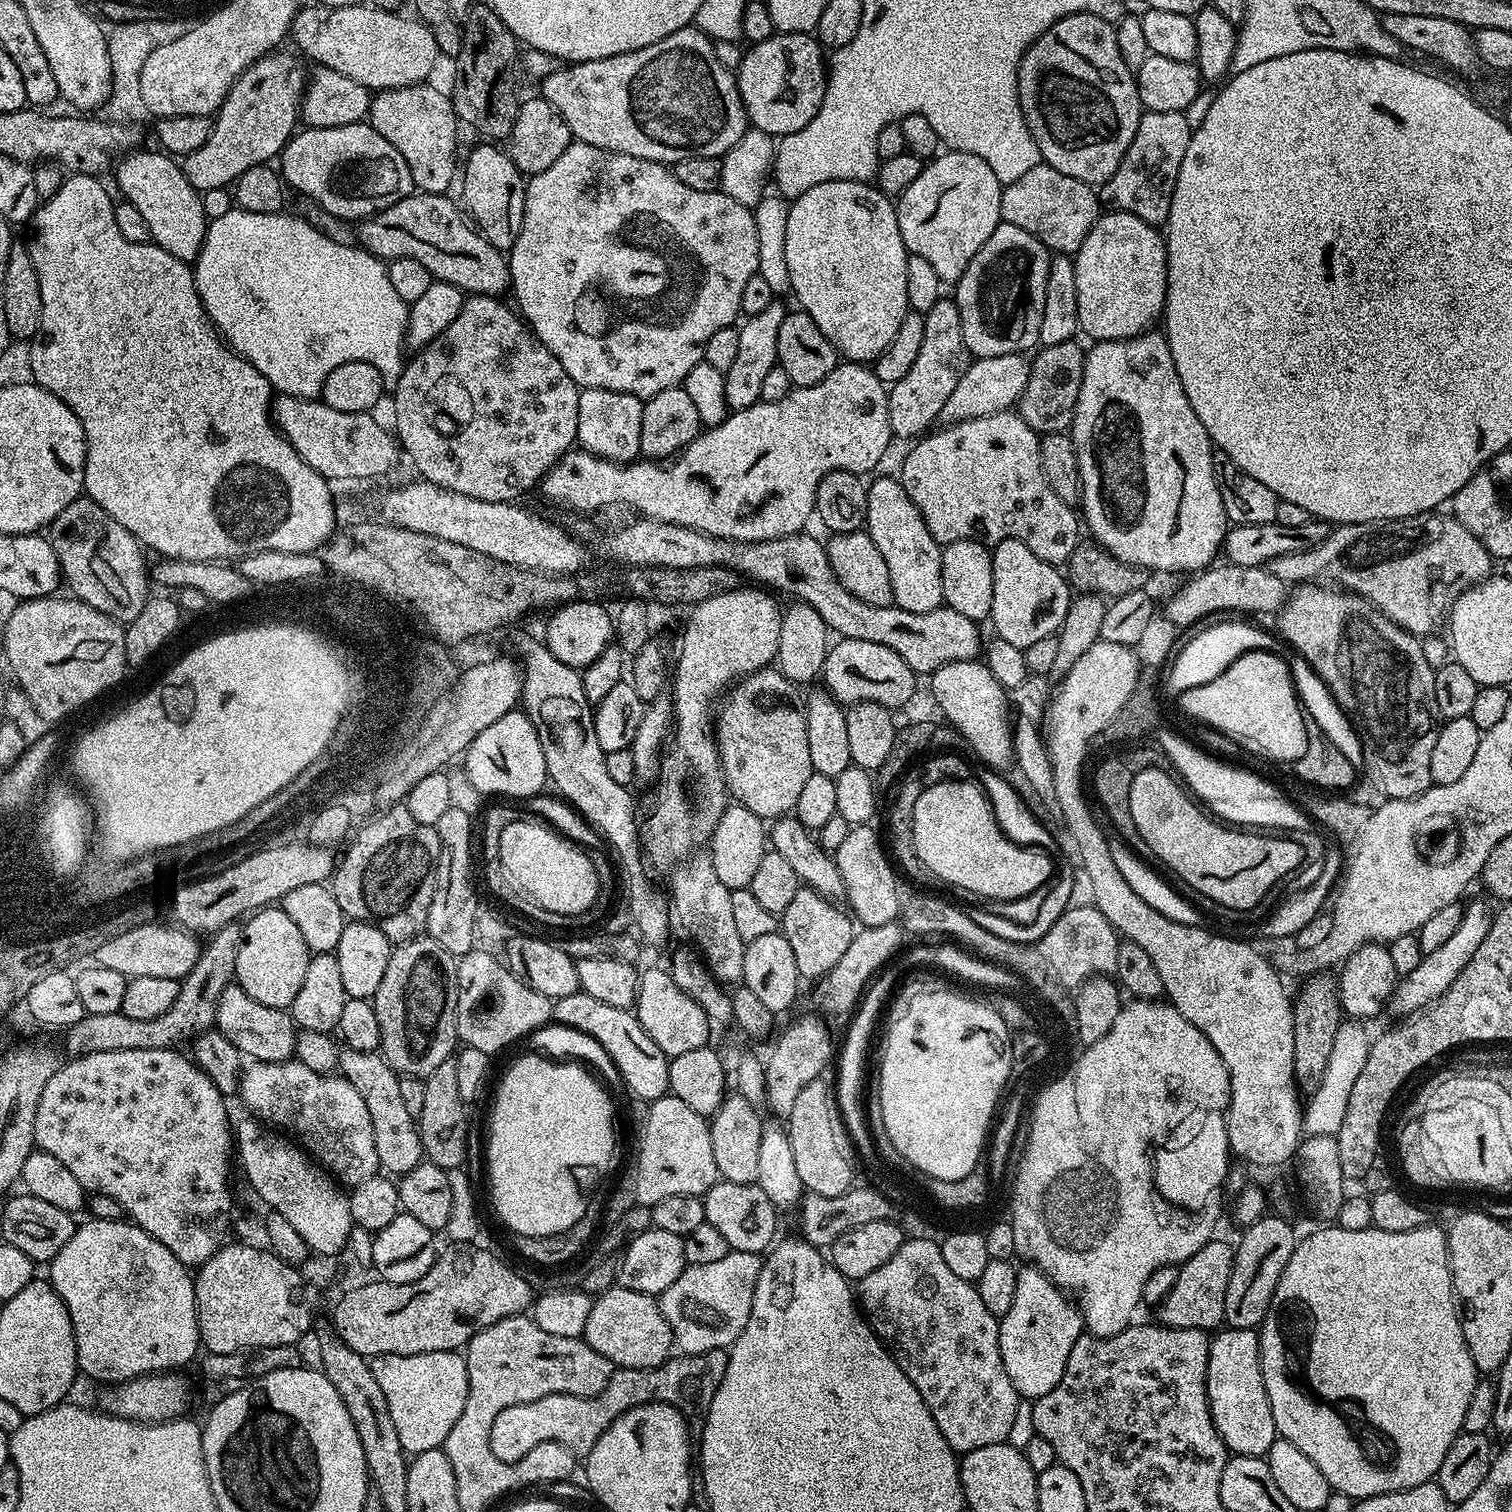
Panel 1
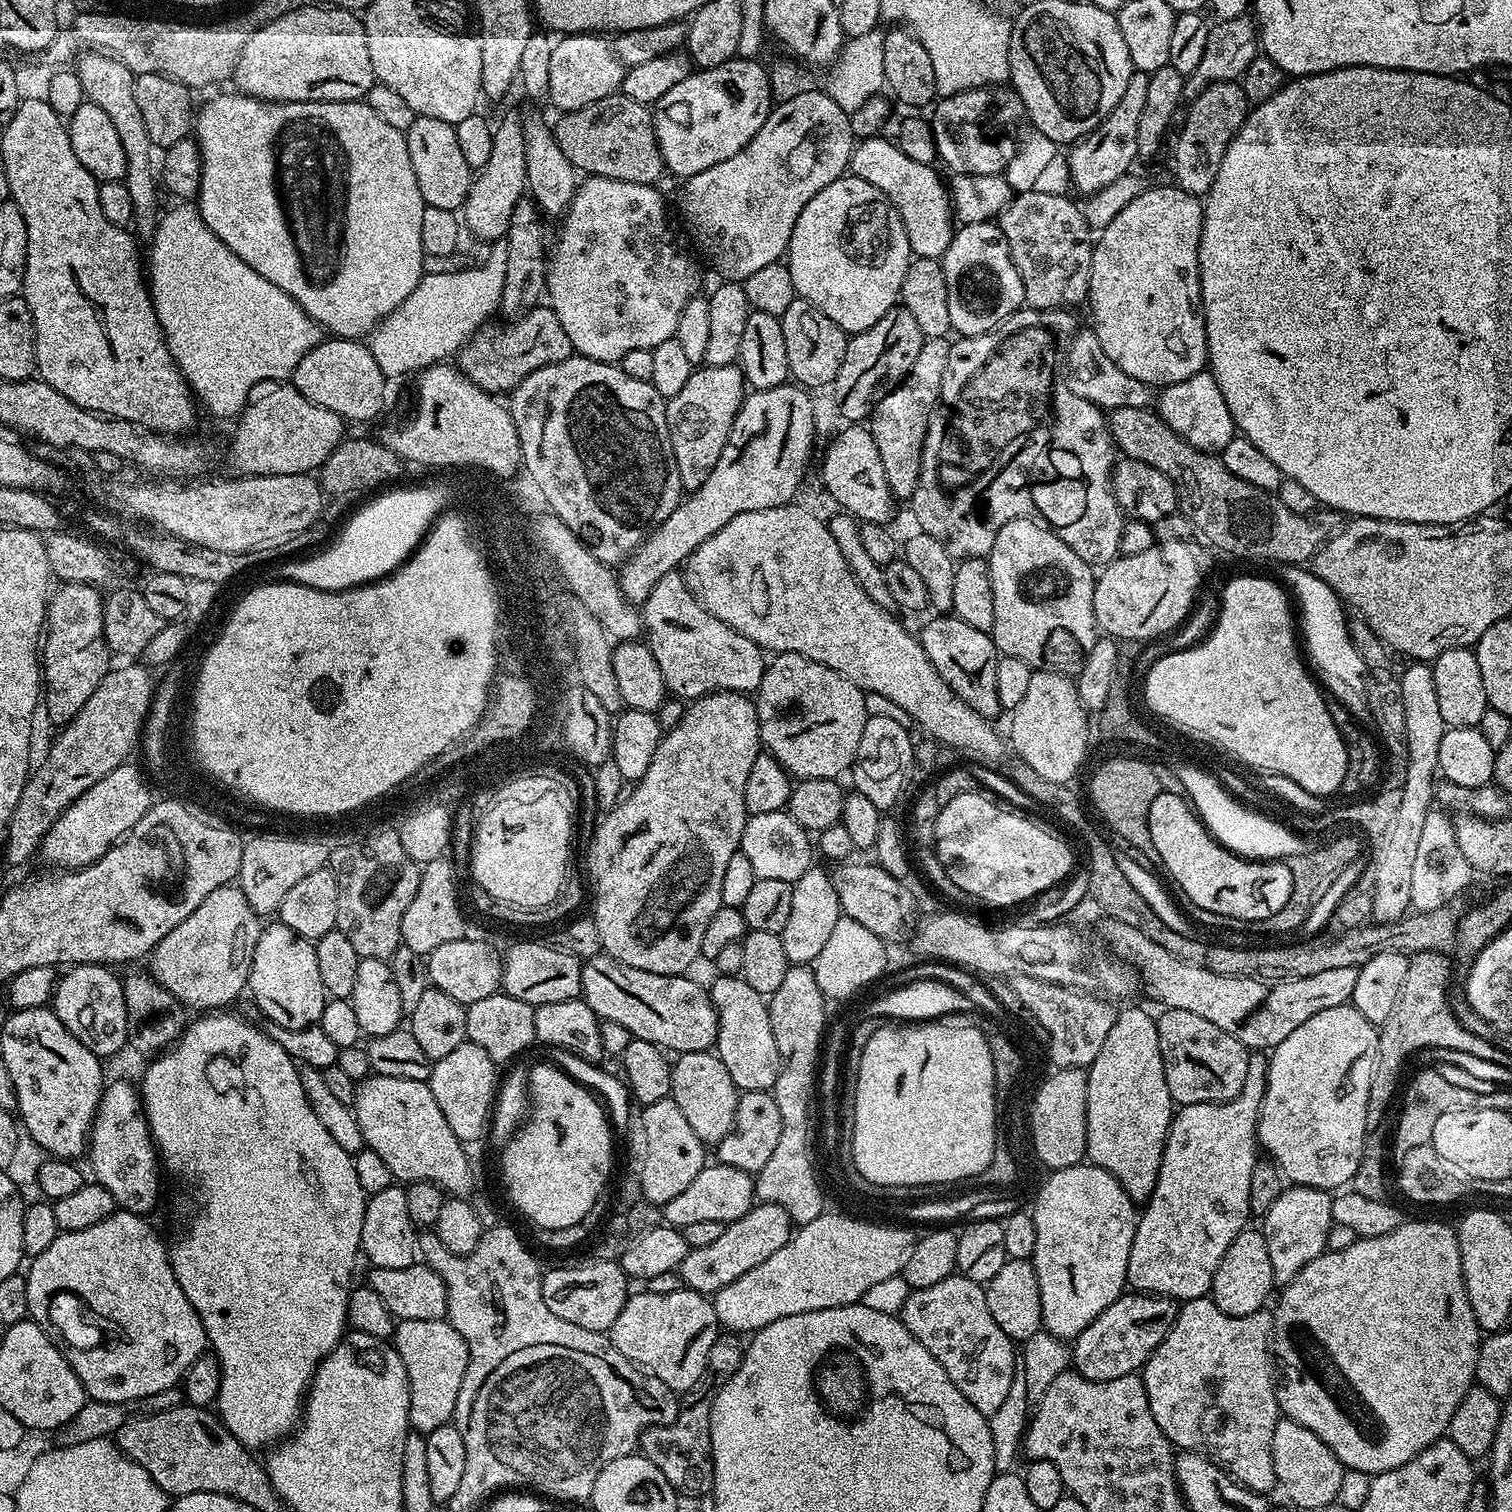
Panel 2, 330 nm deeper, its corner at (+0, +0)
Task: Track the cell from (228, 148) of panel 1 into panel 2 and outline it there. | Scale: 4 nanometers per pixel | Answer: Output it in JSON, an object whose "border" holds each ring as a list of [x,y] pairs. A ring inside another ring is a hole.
{"border":[[[296,6],[263,24],[246,42],[234,77],[243,95],[278,102],[364,100],[375,83],[363,19],[355,11],[331,6]]]}

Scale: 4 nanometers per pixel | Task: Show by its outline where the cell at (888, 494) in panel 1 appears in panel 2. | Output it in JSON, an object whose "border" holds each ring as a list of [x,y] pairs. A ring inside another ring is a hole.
{"border":[[[852,422],[832,440],[832,445],[824,452],[824,465],[820,468],[820,476],[824,479],[824,488],[832,495],[832,500],[841,509],[850,510],[857,521],[870,524],[887,525],[892,516],[894,497],[886,482],[886,470],[882,470],[882,457],[878,455],[878,446],[874,446],[871,427],[860,422]]]}

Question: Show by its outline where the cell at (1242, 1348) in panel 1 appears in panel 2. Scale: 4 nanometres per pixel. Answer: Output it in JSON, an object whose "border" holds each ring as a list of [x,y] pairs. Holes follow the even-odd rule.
{"border":[[[1208,1296],[1185,1300],[1179,1305],[1176,1320],[1170,1326],[1166,1338],[1152,1352],[1151,1358],[1144,1363],[1142,1369],[1142,1379],[1146,1386],[1146,1394],[1150,1402],[1150,1414],[1154,1414],[1154,1422],[1158,1422],[1160,1429],[1164,1431],[1166,1439],[1171,1440],[1177,1449],[1197,1452],[1213,1462],[1227,1472],[1232,1479],[1239,1484],[1249,1488],[1251,1492],[1261,1494],[1271,1493],[1271,1488],[1277,1487],[1276,1475],[1274,1474],[1274,1454],[1272,1453],[1272,1443],[1274,1442],[1274,1426],[1282,1418],[1282,1413],[1276,1401],[1276,1381],[1274,1379],[1274,1360],[1270,1355],[1270,1337],[1272,1335],[1272,1312],[1261,1310],[1254,1314],[1245,1316],[1231,1316],[1222,1310],[1218,1310],[1216,1303]]]}

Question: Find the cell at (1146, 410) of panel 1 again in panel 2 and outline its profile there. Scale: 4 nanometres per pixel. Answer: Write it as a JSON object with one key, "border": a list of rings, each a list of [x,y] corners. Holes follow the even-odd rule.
{"border":[[[1205,370],[1186,378],[1182,382],[1174,382],[1163,389],[1158,396],[1158,415],[1166,422],[1166,426],[1174,429],[1190,446],[1203,452],[1223,453],[1233,436],[1237,435],[1236,423],[1226,406],[1226,398],[1222,398],[1222,390],[1218,390],[1218,382],[1211,372]]]}

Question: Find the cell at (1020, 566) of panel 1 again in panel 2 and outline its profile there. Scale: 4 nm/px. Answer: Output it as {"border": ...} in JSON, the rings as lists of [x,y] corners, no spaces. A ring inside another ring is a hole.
{"border":[[[1039,519],[1006,522],[986,557],[994,586],[994,626],[990,633],[1000,656],[1022,658],[1033,670],[1075,673],[1098,638],[1094,618],[1093,565],[1087,564]],[[1065,648],[1068,653],[1059,656]]]}

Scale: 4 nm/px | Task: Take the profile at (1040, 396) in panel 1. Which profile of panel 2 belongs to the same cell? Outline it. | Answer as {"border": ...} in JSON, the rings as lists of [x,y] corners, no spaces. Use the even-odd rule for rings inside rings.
{"border":[[[1114,408],[1107,413],[1106,423],[1112,433],[1113,445],[1127,459],[1146,462],[1169,476],[1176,484],[1179,507],[1195,531],[1204,535],[1203,539],[1209,545],[1217,544],[1232,556],[1245,556],[1248,560],[1277,560],[1280,566],[1300,566],[1311,561],[1341,527],[1341,513],[1335,510],[1307,514],[1295,512],[1290,506],[1282,506],[1279,496],[1258,486],[1250,486],[1250,482],[1242,482],[1242,478],[1226,470],[1219,455],[1190,446],[1174,429],[1166,426],[1155,411]]]}

